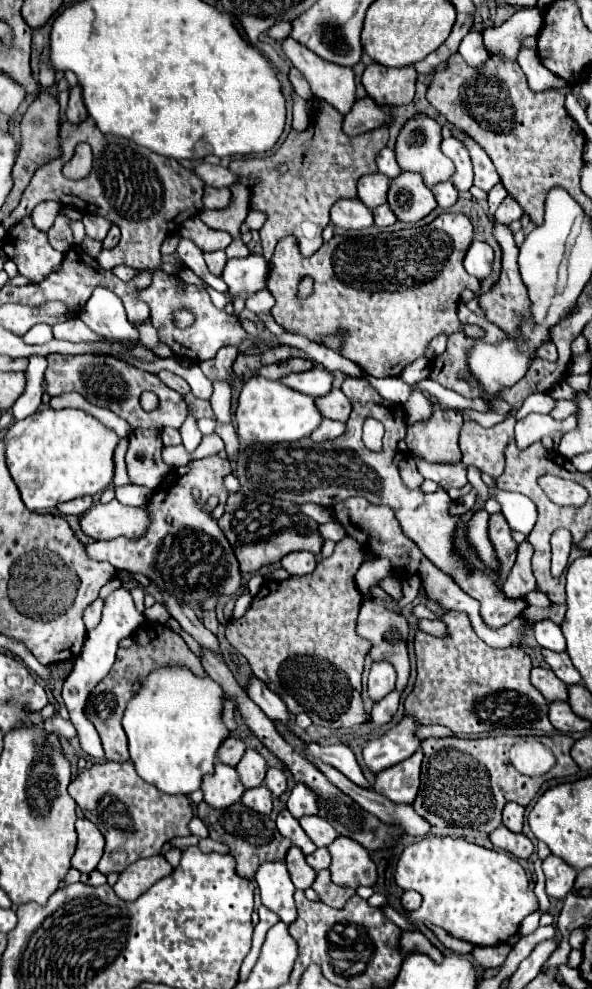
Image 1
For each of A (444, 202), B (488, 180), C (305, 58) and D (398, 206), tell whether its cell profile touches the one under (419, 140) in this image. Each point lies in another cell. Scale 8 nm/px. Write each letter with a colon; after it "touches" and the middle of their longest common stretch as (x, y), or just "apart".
A: touches (440, 182)
B: touches (437, 121)
C: apart
D: touches (419, 175)

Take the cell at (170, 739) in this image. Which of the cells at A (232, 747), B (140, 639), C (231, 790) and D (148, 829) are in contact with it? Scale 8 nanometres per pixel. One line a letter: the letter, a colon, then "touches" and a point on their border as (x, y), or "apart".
A: touches (218, 748)
B: touches (137, 691)
C: touches (208, 774)
D: touches (153, 785)

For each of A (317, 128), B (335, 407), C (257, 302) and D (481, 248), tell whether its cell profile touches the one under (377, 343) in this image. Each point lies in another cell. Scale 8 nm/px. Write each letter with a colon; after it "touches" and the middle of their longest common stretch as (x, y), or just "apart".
A: touches (298, 246)
B: apart
C: touches (273, 297)
D: touches (463, 264)

